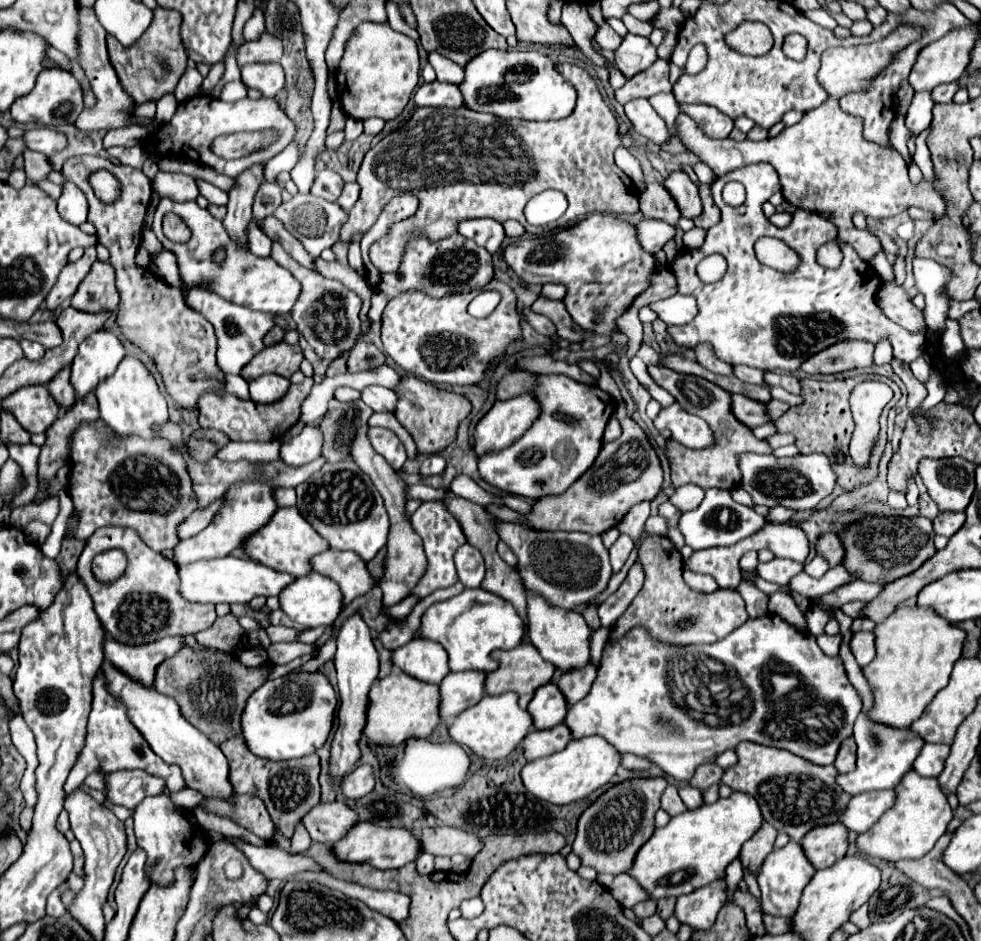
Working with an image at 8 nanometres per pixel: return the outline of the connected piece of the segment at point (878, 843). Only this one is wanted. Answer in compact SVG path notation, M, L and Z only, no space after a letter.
M909 770L901 778L901 784L897 784L897 788L893 790L897 796L893 808L889 808L889 812L885 812L881 820L873 824L873 828L869 828L869 832L859 834L855 844L863 856L887 862L921 858L945 834L947 824L953 818L947 796L941 792L937 778L923 778L915 770Z

